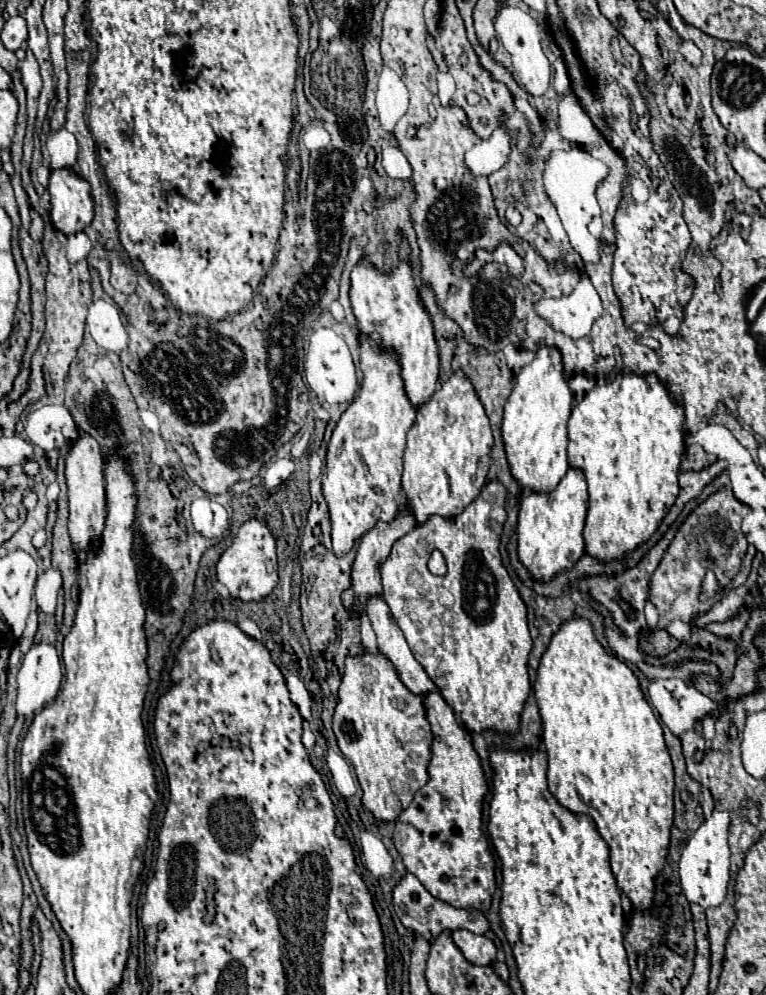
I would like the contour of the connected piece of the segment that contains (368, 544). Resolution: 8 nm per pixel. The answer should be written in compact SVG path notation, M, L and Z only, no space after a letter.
M402 508L394 520L390 522L378 522L378 526L374 526L374 530L368 530L364 536L362 536L362 542L358 546L358 554L356 554L356 560L354 560L354 568L352 568L352 588L348 588L344 594L342 594L342 600L344 600L344 606L352 612L362 612L364 610L364 604L370 596L378 596L382 594L382 584L380 584L380 566L382 562L388 558L390 554L390 548L392 544L404 536L406 532L410 532L412 528L416 526L416 518L414 518L414 512L410 508Z

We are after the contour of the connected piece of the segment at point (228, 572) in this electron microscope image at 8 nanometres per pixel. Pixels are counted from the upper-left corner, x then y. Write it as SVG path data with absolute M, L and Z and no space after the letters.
M256 518L244 522L232 542L232 546L218 560L218 580L230 590L232 598L240 600L262 600L278 584L278 562L276 562L276 540L268 526Z

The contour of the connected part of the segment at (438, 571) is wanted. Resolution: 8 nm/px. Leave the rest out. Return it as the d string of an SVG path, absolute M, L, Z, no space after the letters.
M434 550L430 554L430 560L428 560L428 570L436 576L444 576L446 574L446 562L444 562L444 556L440 550Z

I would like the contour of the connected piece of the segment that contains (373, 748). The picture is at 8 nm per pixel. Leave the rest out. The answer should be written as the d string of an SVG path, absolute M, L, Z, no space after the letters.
M366 650L364 654L346 656L342 684L338 688L338 704L334 708L334 734L342 754L354 766L364 792L364 806L374 814L376 820L396 820L400 812L412 802L416 790L428 782L432 730L426 718L424 694L410 692L398 678L392 662L380 650L374 654Z

